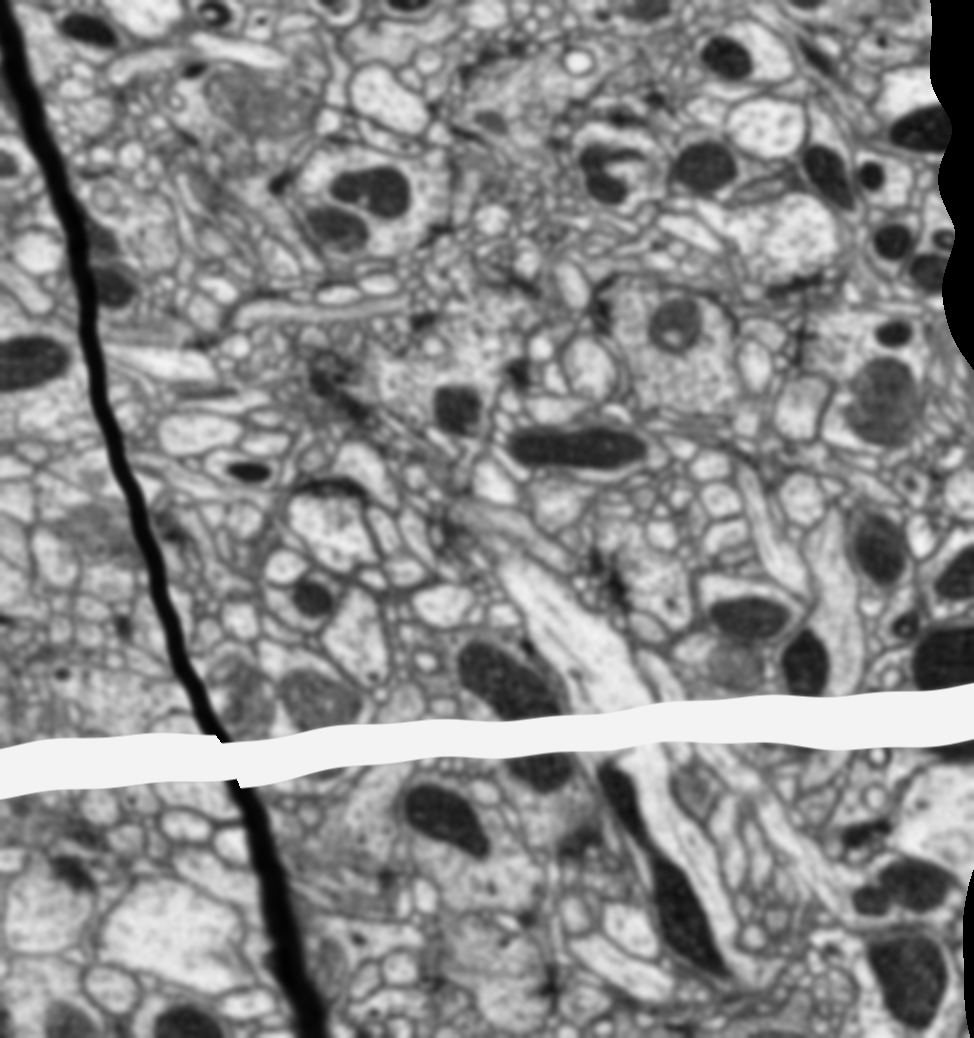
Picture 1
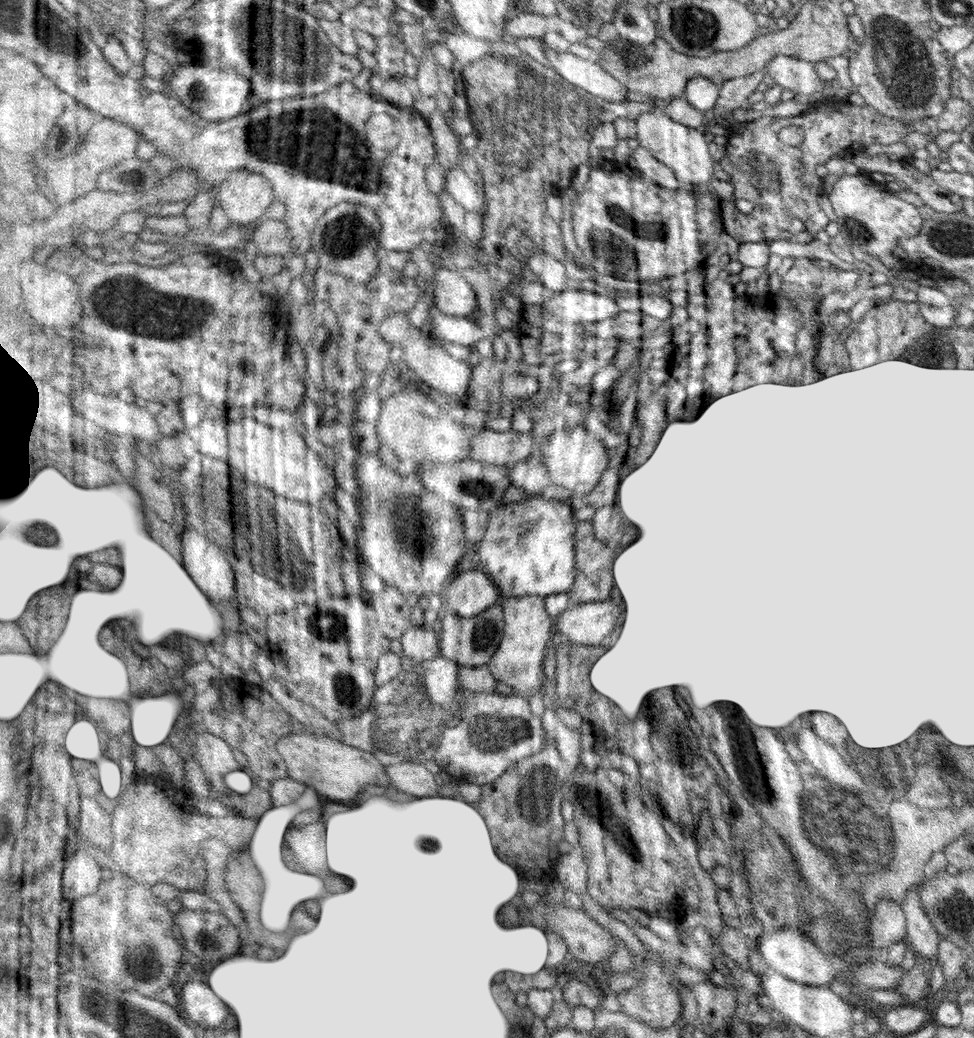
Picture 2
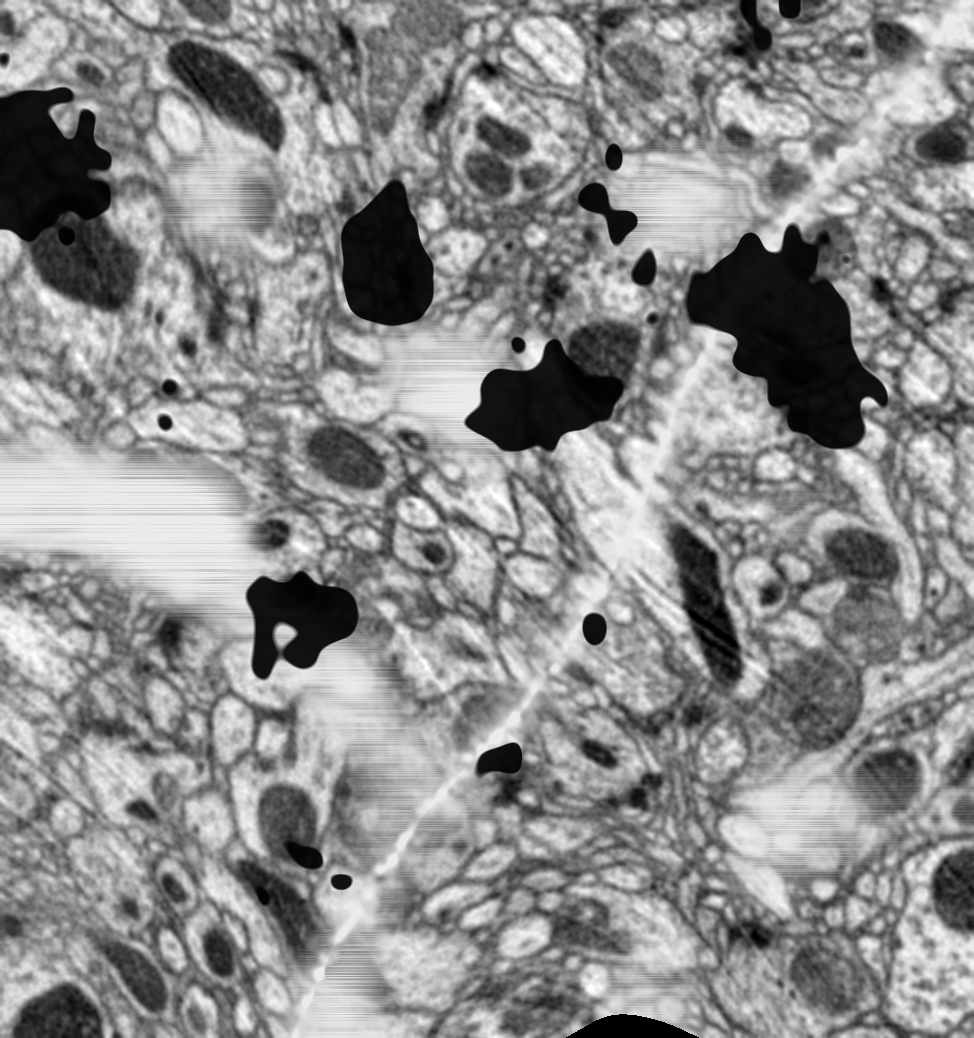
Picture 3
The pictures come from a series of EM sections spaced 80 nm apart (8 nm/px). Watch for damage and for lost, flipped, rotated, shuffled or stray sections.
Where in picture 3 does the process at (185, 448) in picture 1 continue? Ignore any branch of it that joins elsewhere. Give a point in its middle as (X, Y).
(345, 396)

